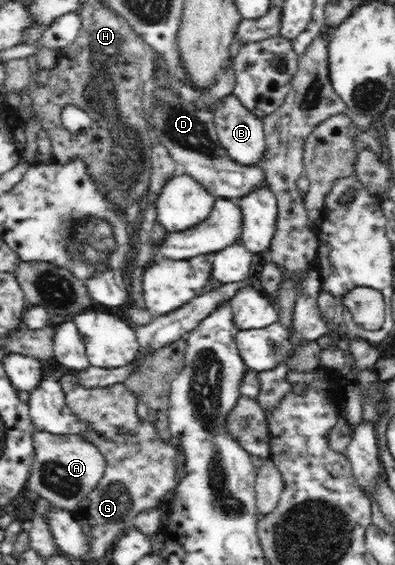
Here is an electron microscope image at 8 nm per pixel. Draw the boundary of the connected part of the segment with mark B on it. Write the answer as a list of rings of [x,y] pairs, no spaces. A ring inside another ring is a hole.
[[[234,94],[226,95],[220,99],[213,106],[212,113],[214,113],[214,122],[220,145],[228,151],[229,158],[234,163],[241,164],[244,167],[256,165],[258,160],[264,156],[264,150],[266,150],[266,140],[261,118],[250,112]]]

